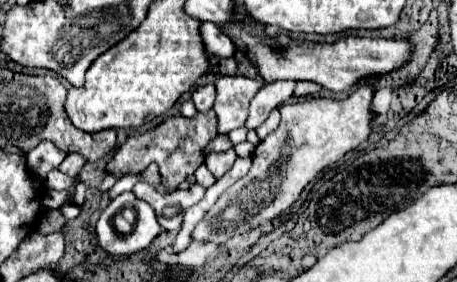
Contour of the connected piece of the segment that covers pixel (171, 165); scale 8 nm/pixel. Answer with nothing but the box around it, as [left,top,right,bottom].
[105,111,217,193]

